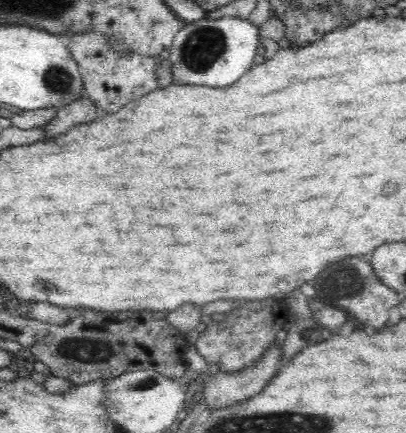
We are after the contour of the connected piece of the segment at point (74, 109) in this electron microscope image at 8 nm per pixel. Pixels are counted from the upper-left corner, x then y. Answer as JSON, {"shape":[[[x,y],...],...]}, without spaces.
{"shape":[[[85,96],[77,98],[71,104],[58,109],[56,116],[44,126],[45,138],[43,140],[61,136],[67,130],[71,130],[71,126],[79,126],[79,124],[95,122],[95,120],[99,120],[99,118],[96,118],[95,106],[92,102]]]}

